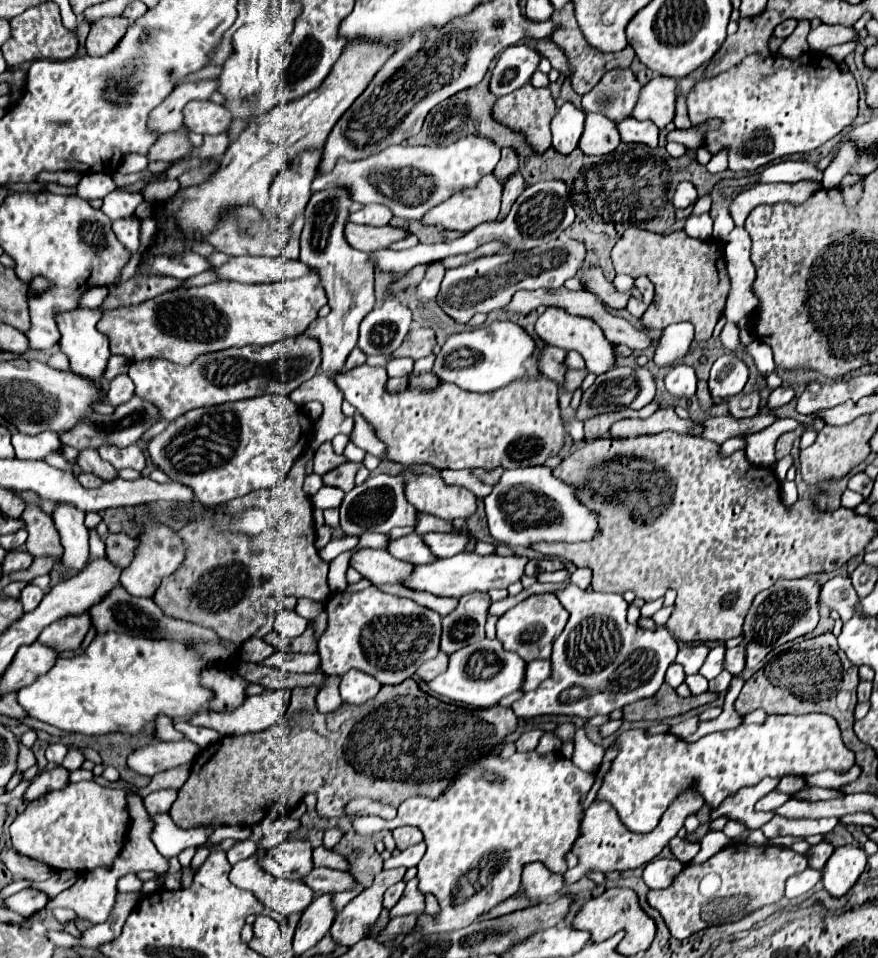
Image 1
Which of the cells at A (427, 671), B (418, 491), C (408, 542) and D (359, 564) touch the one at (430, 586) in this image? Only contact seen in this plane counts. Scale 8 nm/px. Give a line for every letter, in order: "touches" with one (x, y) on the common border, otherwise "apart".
A: apart
B: apart
C: touches (424, 563)
D: touches (407, 576)

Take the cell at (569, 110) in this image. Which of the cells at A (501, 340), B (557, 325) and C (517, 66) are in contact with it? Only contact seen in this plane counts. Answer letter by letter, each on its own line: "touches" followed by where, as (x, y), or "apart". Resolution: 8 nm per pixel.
A: apart
B: apart
C: apart

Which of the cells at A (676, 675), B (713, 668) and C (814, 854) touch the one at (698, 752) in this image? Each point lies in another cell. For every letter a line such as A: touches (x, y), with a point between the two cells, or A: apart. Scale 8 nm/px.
A: apart
B: apart
C: apart

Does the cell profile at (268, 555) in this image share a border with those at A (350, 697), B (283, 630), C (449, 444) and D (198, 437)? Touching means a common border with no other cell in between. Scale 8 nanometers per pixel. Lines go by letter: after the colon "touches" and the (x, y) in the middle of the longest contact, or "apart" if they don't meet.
A: apart
B: touches (274, 618)
C: apart
D: touches (252, 492)

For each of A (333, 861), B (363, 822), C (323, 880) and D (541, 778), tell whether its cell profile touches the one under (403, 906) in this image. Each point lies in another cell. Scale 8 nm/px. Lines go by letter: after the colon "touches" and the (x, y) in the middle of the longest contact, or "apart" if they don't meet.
A: apart
B: apart
C: apart
D: touches (418, 887)

